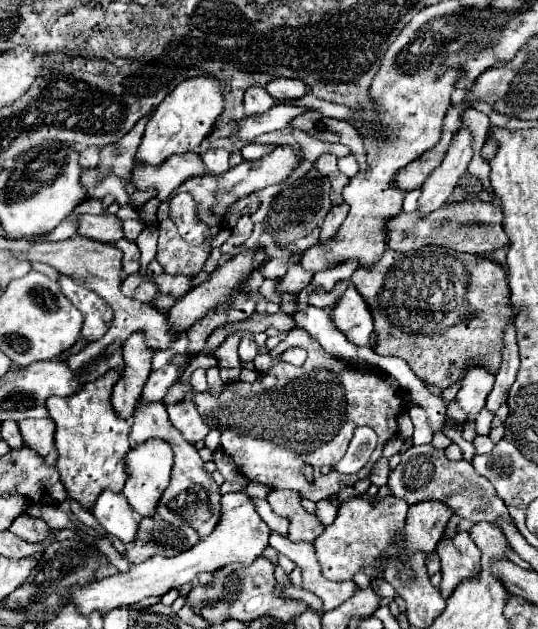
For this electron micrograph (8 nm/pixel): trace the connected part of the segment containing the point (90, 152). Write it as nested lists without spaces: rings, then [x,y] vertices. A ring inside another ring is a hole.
[[[86,147],[78,155],[80,155],[80,165],[82,167],[96,167],[98,165],[98,155],[100,155],[100,147]]]

